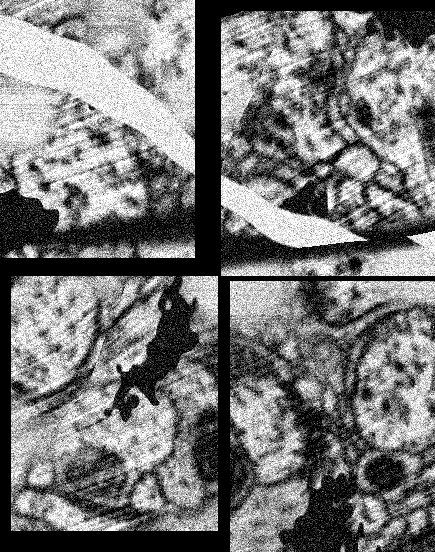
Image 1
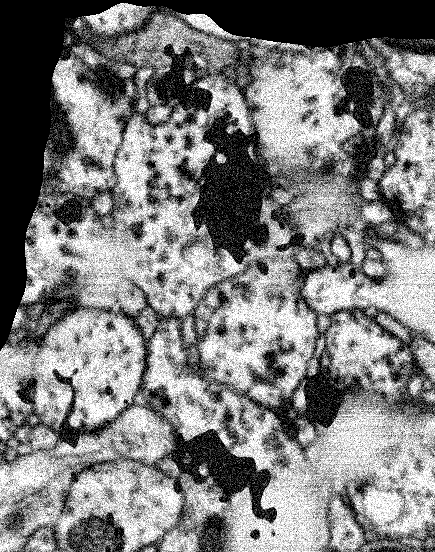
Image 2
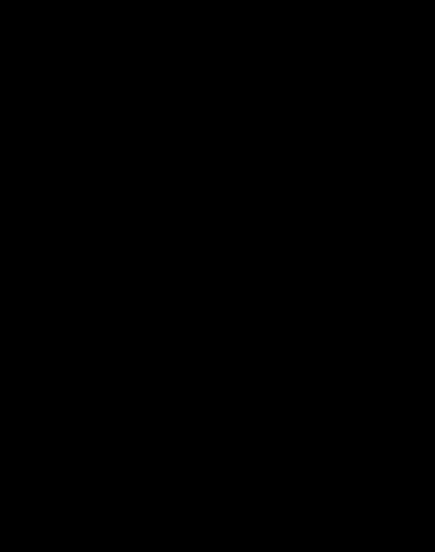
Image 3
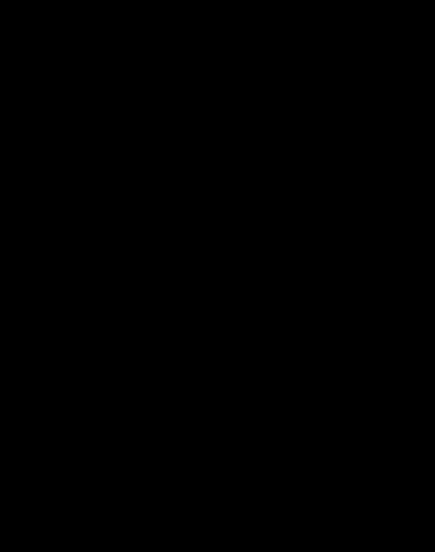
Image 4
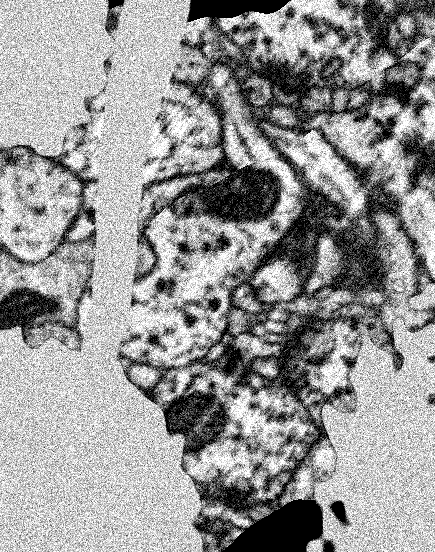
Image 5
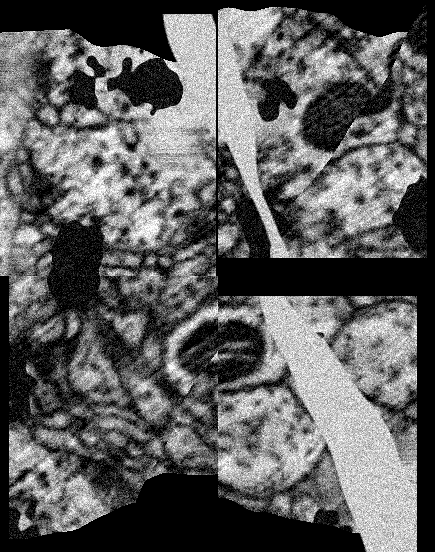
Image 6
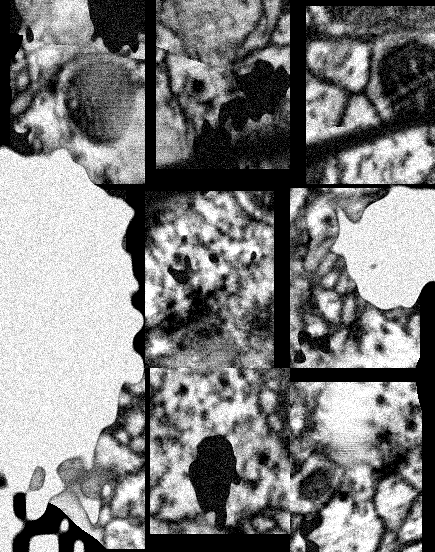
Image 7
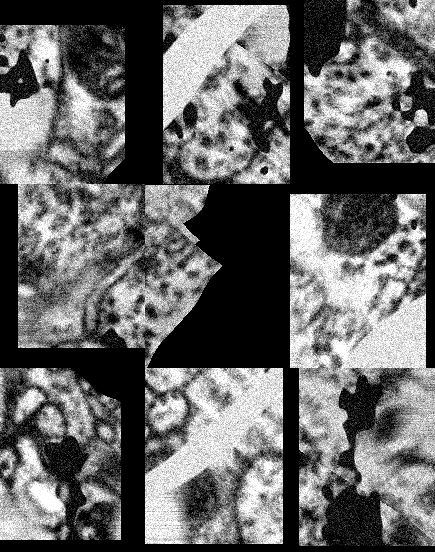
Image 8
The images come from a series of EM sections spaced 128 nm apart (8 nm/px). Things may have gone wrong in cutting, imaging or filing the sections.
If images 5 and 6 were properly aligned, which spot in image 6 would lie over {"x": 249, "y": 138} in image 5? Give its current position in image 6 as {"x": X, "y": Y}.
{"x": 150, "y": 425}

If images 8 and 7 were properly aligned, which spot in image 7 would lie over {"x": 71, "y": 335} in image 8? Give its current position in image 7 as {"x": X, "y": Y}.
{"x": 330, "y": 455}

